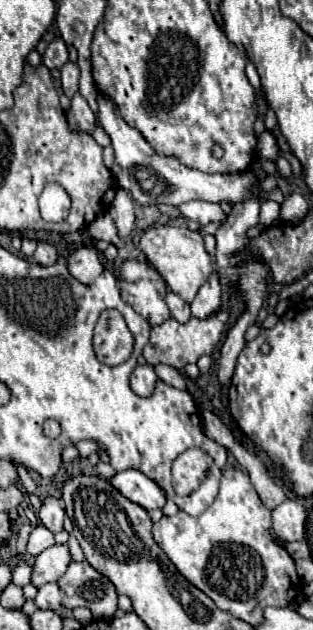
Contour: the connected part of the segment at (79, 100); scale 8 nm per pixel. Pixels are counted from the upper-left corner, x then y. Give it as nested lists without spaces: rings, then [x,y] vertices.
[[[76,94],[72,98],[72,106],[66,112],[66,118],[68,118],[68,124],[74,132],[94,134],[94,130],[96,130],[96,118],[94,118],[90,106],[86,104],[86,100],[80,94]]]

